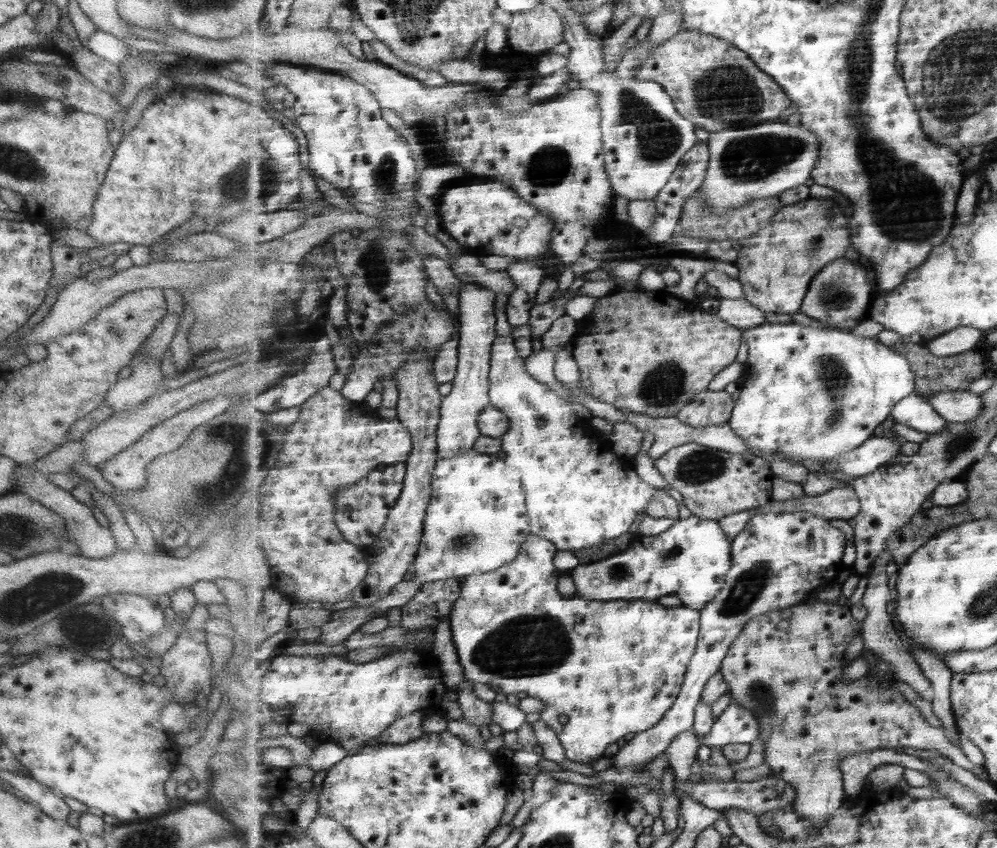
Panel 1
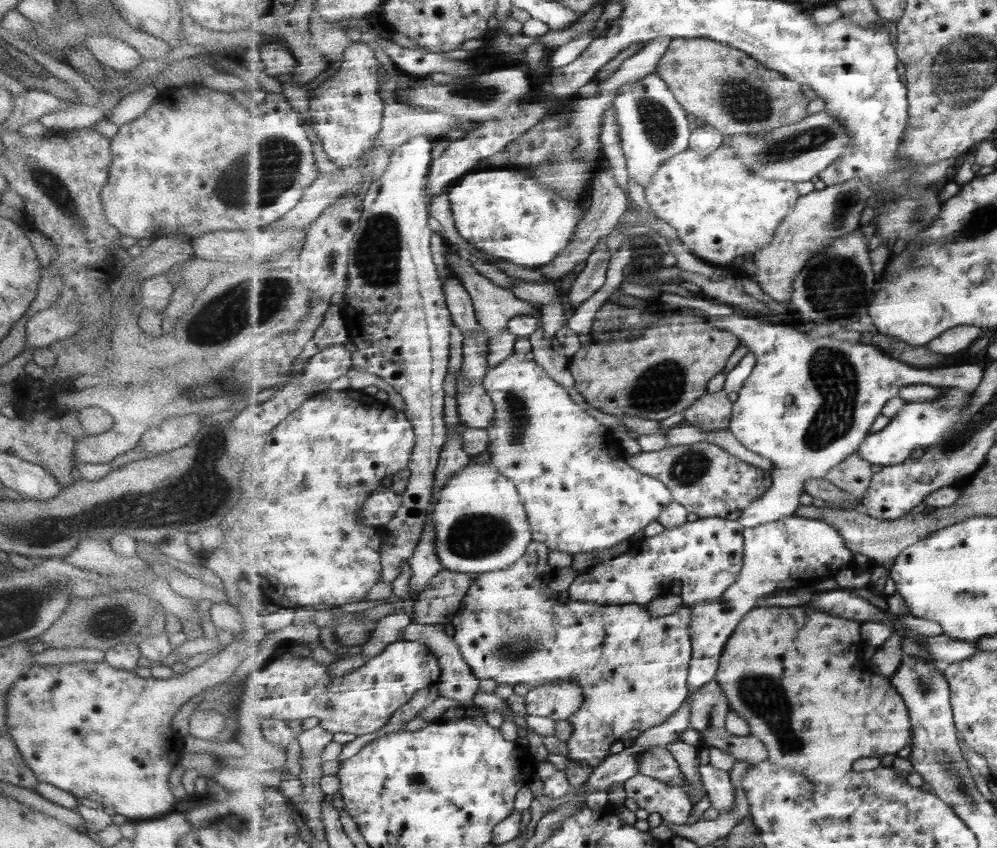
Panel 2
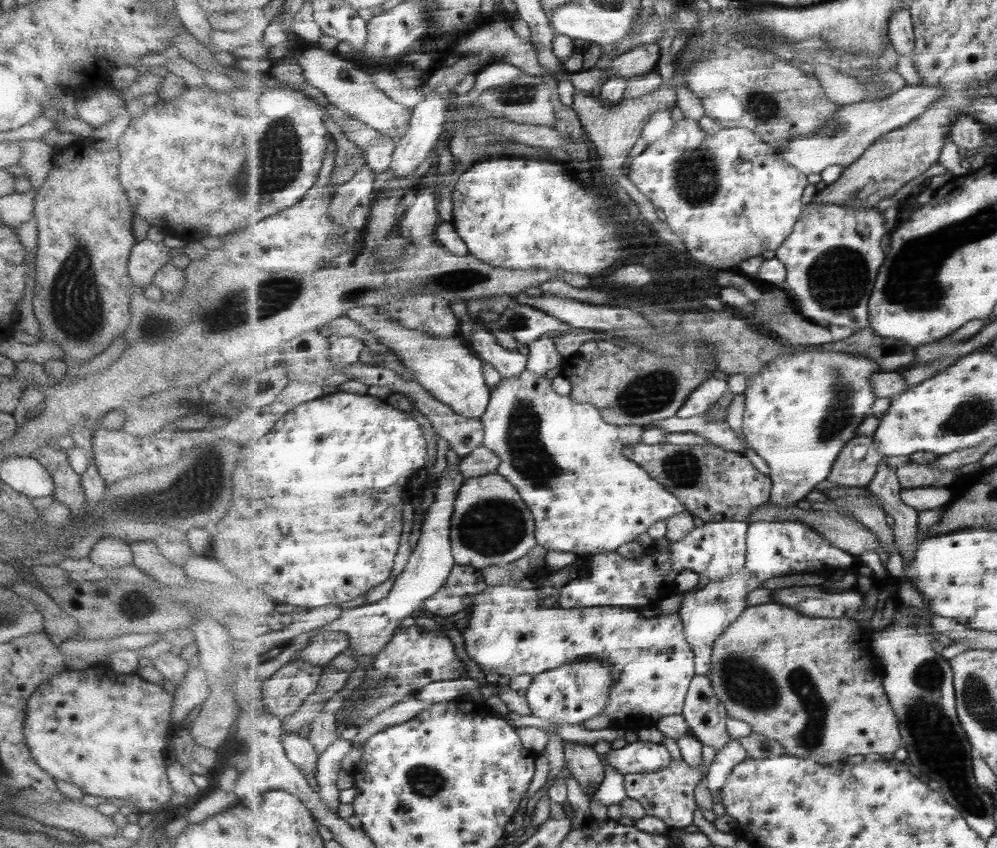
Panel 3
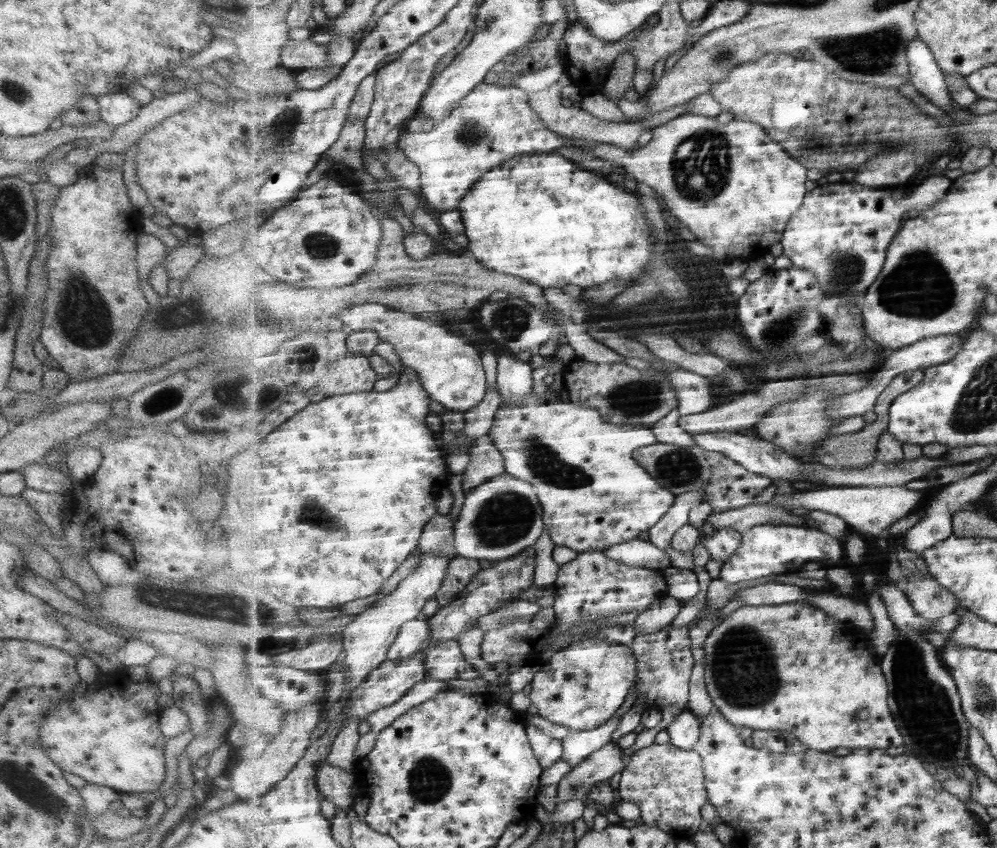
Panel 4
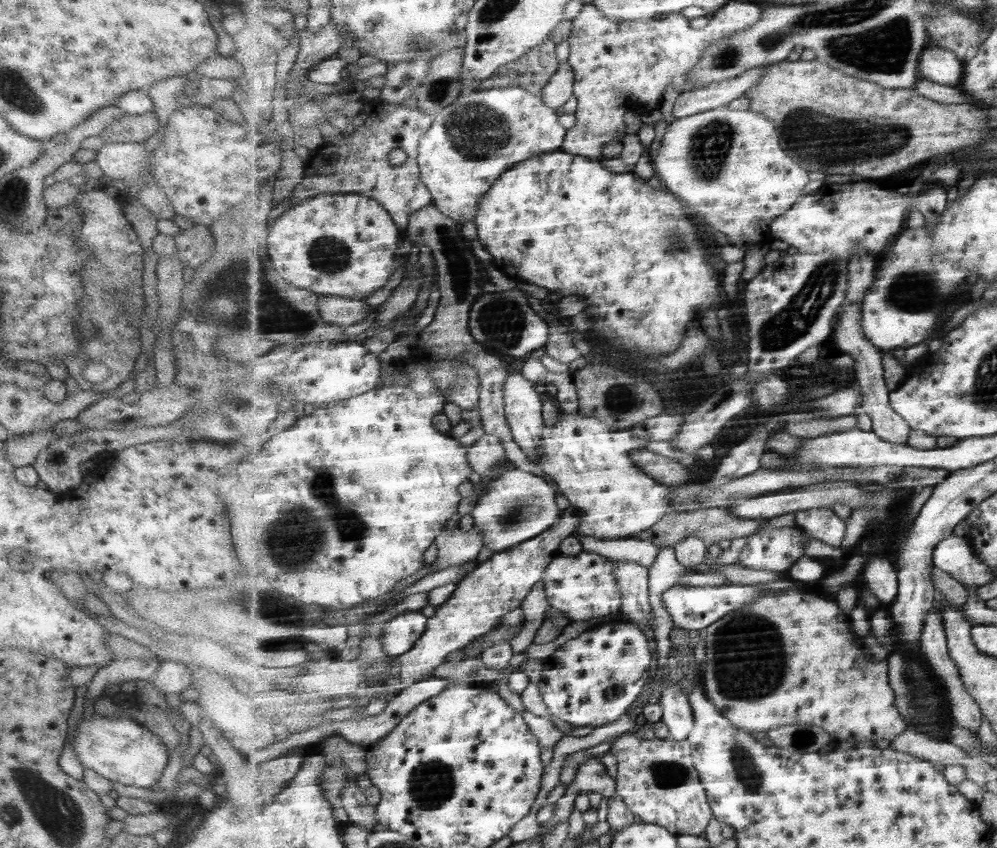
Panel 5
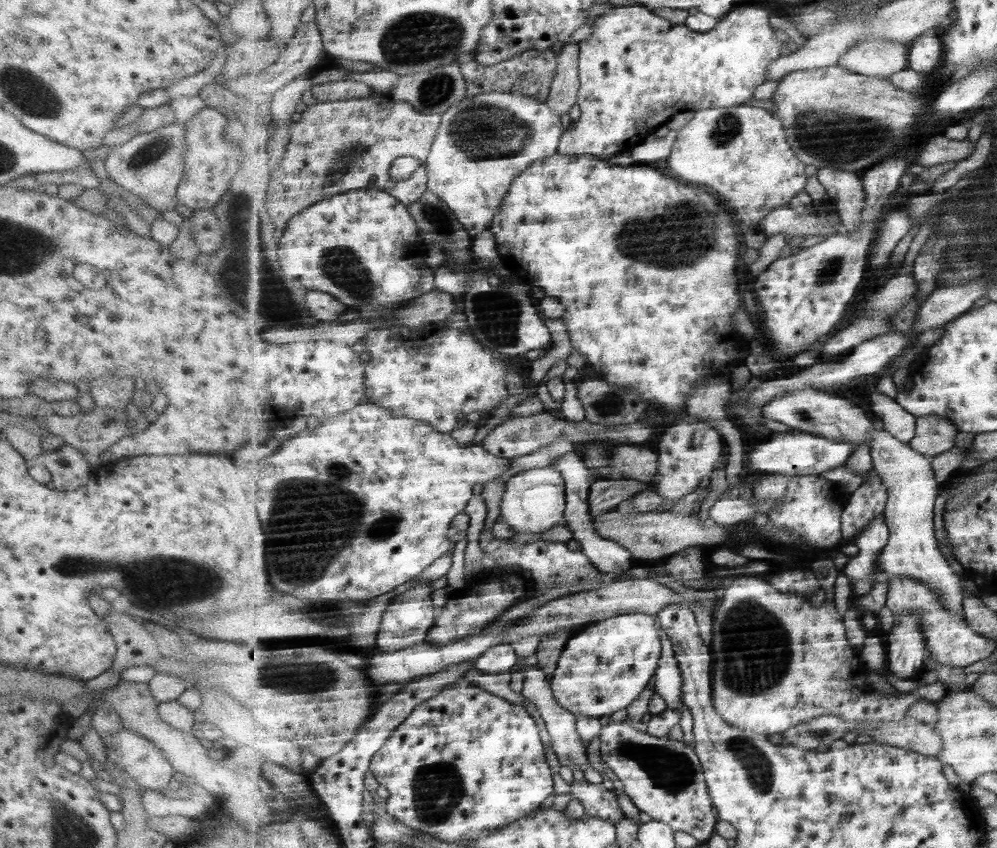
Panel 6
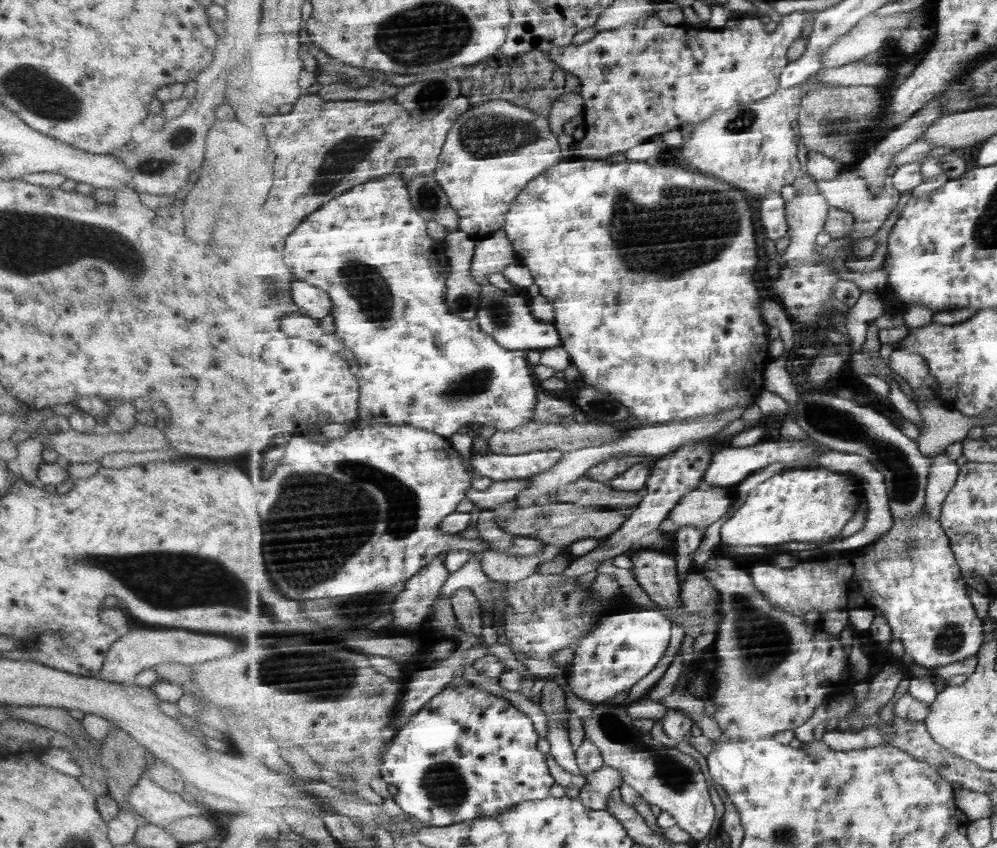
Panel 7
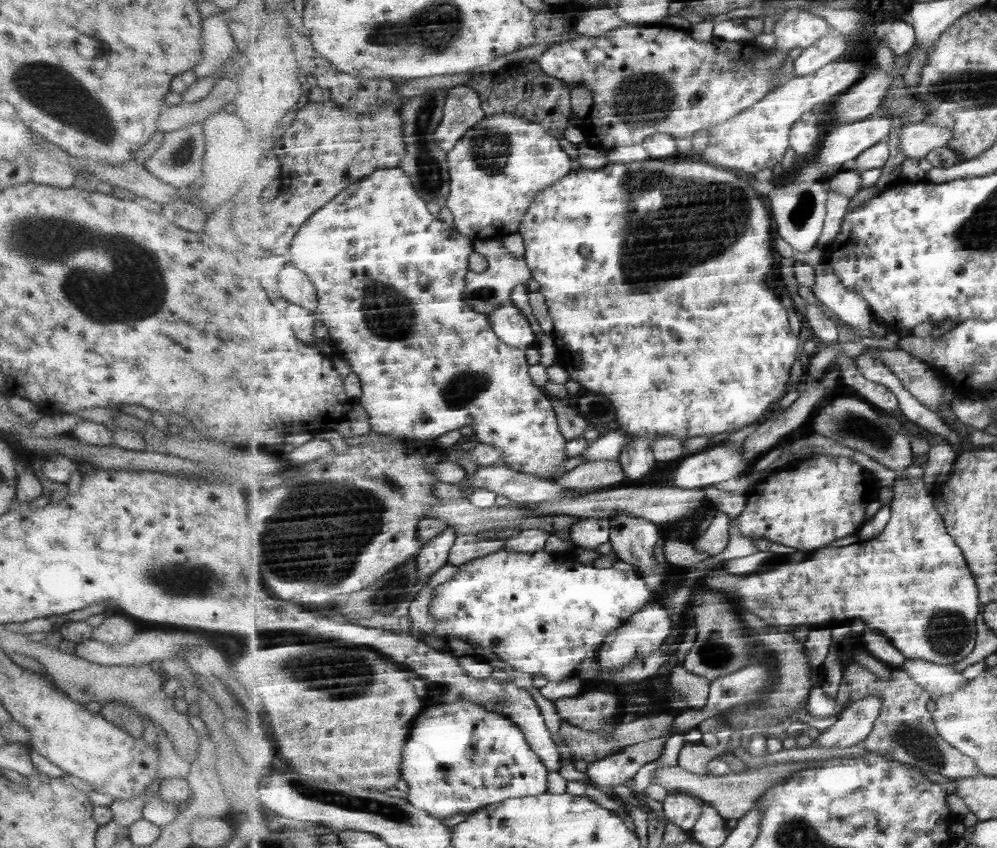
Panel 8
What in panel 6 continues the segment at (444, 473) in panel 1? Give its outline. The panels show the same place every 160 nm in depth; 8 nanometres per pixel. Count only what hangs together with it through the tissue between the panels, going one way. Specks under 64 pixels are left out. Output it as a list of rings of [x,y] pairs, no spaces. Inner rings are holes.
[[[533,468],[511,477],[502,506],[502,520],[516,532],[545,532],[565,518],[566,482],[557,468]]]

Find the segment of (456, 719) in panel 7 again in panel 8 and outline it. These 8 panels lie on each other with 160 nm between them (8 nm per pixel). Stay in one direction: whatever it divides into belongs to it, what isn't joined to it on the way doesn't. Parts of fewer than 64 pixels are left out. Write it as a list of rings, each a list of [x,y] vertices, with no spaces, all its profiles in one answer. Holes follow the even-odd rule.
[[[458,698],[451,704],[439,704],[427,708],[415,722],[411,738],[405,746],[403,780],[409,782],[406,798],[419,810],[425,810],[435,818],[451,818],[463,813],[469,816],[490,805],[511,798],[535,797],[548,791],[548,766],[532,749],[525,732],[505,714],[481,707],[467,699]]]

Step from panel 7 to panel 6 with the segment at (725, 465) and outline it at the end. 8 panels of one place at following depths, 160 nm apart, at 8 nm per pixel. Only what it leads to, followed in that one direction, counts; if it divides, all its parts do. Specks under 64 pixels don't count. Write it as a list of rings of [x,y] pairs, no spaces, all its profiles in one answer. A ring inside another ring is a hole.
[[[789,431],[775,433],[767,440],[753,445],[753,449],[748,451],[747,466],[753,472],[762,474],[780,474],[788,476],[796,475],[820,475],[827,470],[835,470],[839,466],[846,466],[845,462],[853,452],[850,442],[839,442],[829,438],[823,438],[811,433],[801,431]]]

